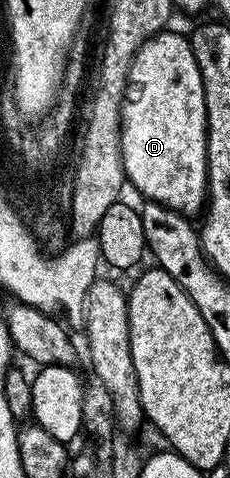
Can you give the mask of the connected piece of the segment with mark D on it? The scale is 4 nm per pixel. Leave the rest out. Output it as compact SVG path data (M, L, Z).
M163 29L154 35L139 49L132 61L132 69L126 82L126 98L122 100L122 168L126 170L129 186L134 186L146 201L162 203L166 207L179 211L181 215L194 217L201 212L208 202L208 184L206 182L206 102L204 101L204 85L202 74L196 65L196 57L190 48L189 38L185 34L177 35L171 29Z

